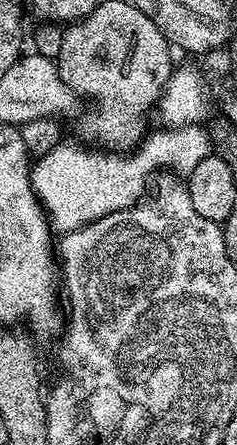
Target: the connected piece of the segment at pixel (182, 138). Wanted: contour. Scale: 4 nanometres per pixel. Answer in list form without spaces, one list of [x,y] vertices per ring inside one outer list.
[[[182,125],[178,129],[162,127],[157,131],[159,133],[151,132],[137,148],[127,153],[103,151],[97,147],[87,147],[85,144],[77,143],[78,145],[54,145],[39,161],[37,158],[30,170],[30,182],[35,195],[38,196],[38,202],[46,210],[46,218],[50,221],[51,230],[58,235],[71,233],[96,219],[104,219],[104,215],[131,209],[147,192],[146,180],[150,176],[153,178],[159,171],[189,175],[196,167],[196,163],[200,163],[200,159],[211,156],[210,135],[202,125]]]

